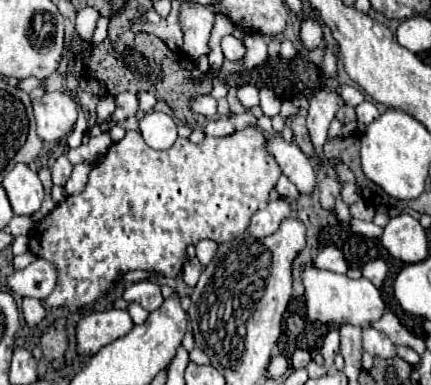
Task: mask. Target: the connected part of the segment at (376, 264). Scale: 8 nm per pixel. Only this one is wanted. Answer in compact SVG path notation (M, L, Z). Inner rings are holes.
M376 259L376 261L366 263L366 267L362 269L362 275L368 277L368 279L370 279L374 285L378 285L378 287L384 283L386 273L388 273L388 267L386 267L386 263L384 263L382 259Z

